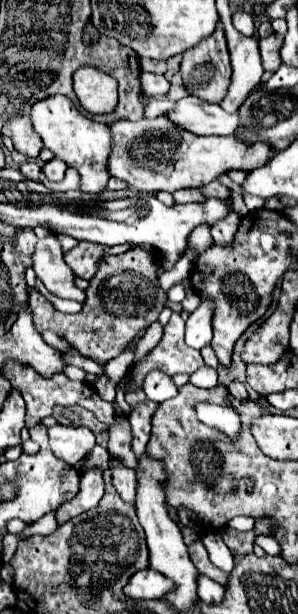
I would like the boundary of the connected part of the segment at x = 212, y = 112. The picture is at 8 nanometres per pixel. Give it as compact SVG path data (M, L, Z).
M197 96L177 100L175 108L163 114L173 126L199 136L227 136L239 126L237 114L227 114L219 104L207 104Z

